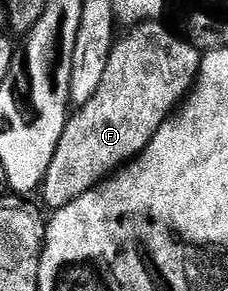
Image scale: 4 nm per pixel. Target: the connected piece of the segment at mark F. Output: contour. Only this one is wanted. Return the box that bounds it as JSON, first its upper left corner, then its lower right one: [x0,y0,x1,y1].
[40,20,202,211]

